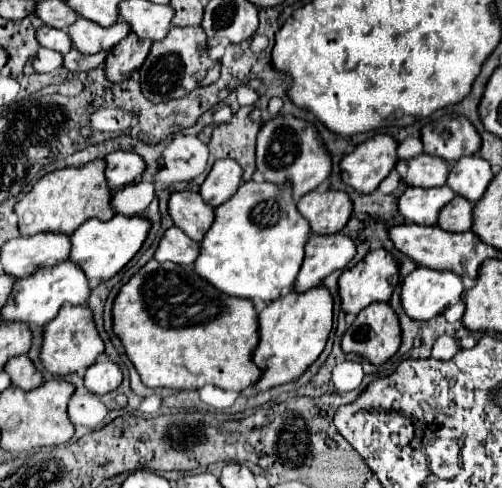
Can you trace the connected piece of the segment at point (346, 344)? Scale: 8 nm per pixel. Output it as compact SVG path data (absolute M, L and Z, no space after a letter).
M389 303L365 307L343 335L343 351L361 355L371 365L383 365L389 361L399 345L399 319Z

